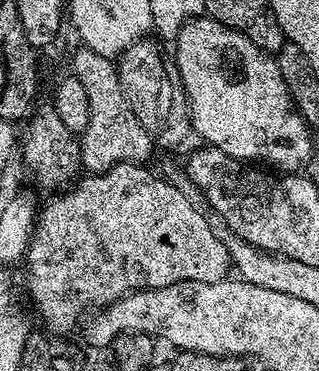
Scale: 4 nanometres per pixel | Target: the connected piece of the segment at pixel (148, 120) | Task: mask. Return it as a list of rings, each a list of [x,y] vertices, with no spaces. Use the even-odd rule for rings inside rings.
[[[152,39],[134,43],[120,54],[116,70],[130,103],[130,111],[142,123],[142,127],[152,137],[152,144],[157,150],[165,149],[168,153],[177,153],[180,159],[201,148],[202,142],[188,114],[188,96],[180,78],[180,72],[171,56],[160,57],[160,49]]]

